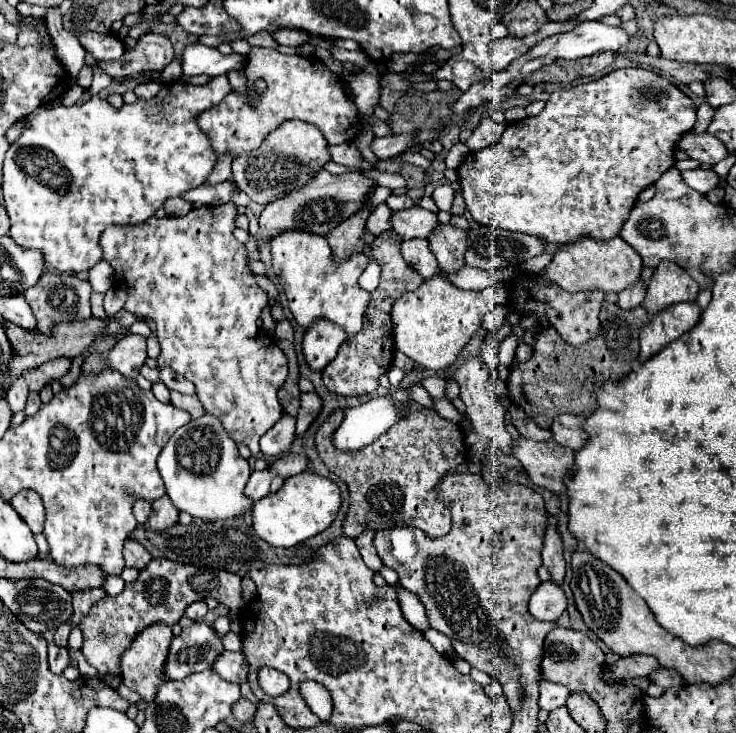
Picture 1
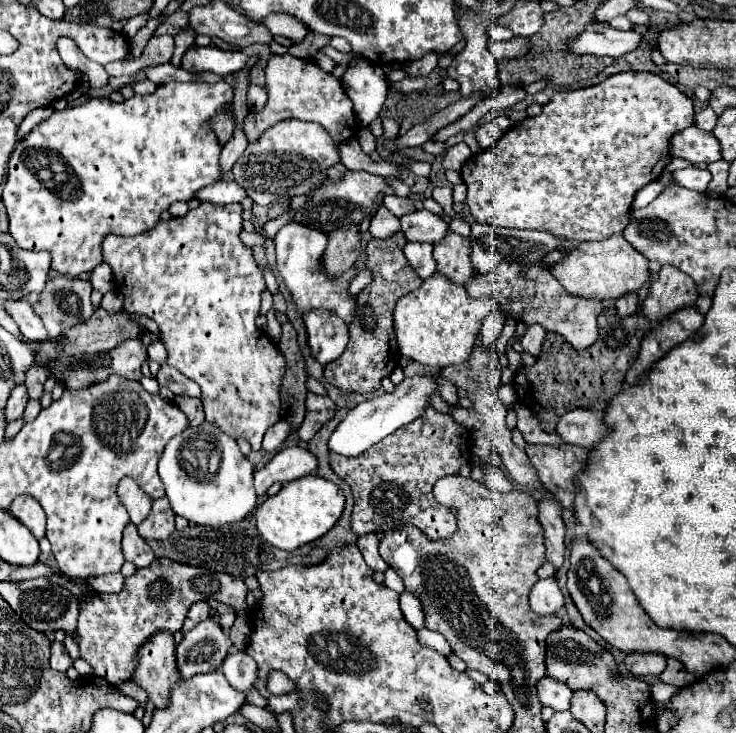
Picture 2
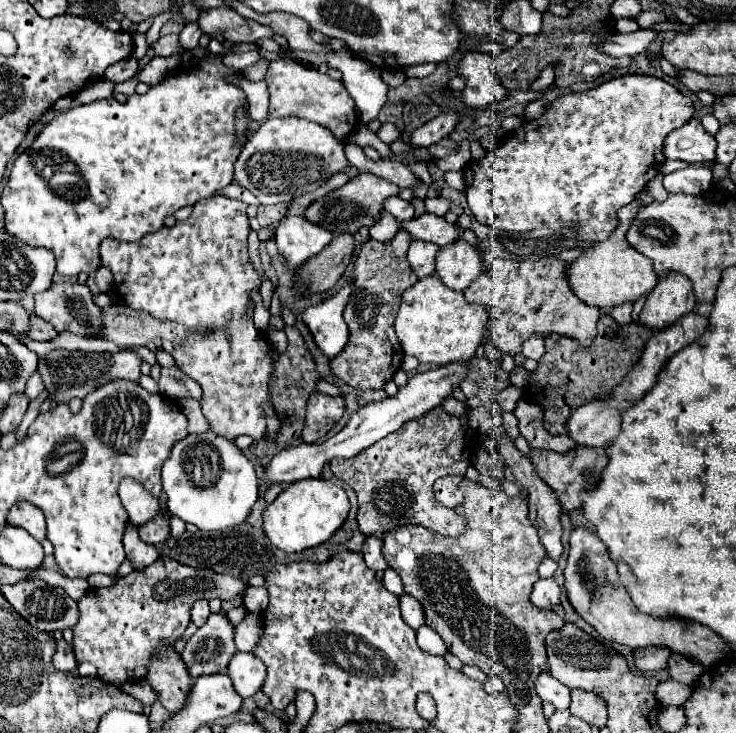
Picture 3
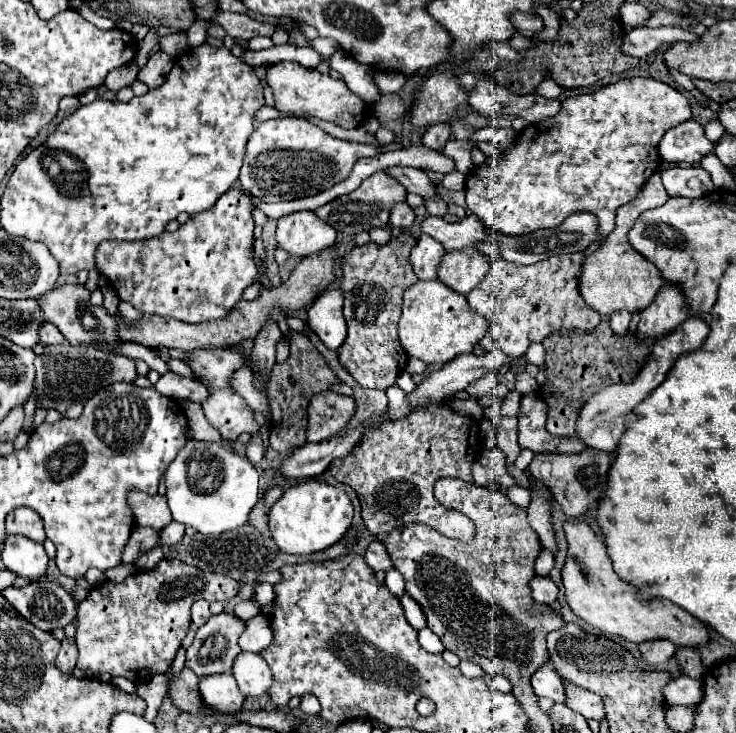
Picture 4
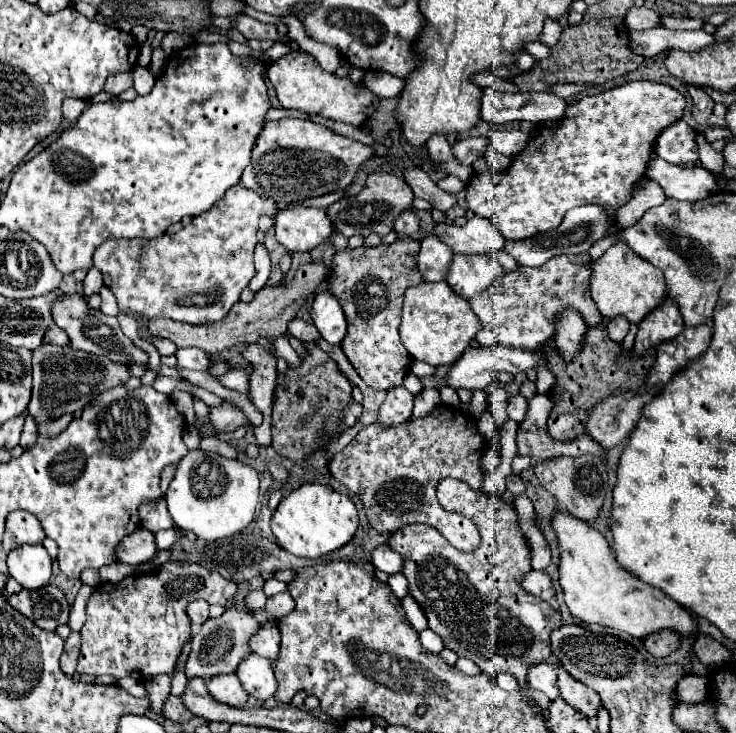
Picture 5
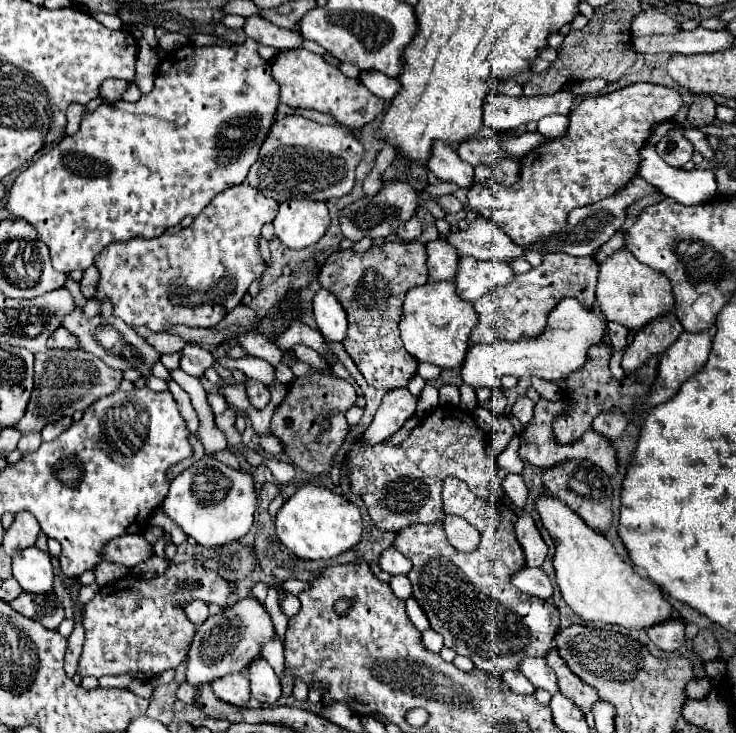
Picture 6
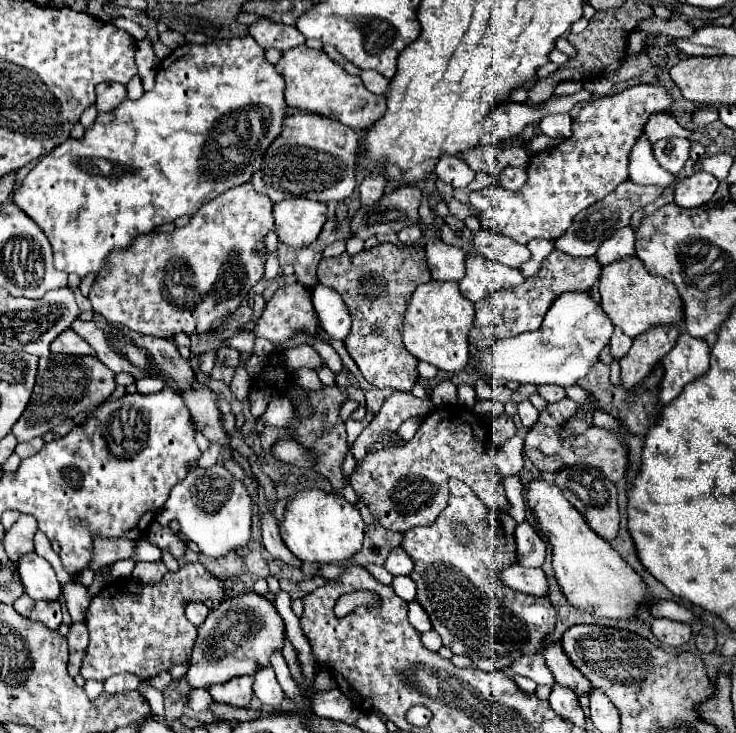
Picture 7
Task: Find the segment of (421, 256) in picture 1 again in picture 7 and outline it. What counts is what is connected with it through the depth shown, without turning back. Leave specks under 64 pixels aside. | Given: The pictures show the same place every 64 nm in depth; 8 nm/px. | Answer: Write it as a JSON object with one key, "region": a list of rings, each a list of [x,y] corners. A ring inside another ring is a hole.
{"region":[[[428,234],[426,256],[432,280],[460,280],[464,276],[466,252],[460,250],[458,246],[450,246],[440,238]]]}

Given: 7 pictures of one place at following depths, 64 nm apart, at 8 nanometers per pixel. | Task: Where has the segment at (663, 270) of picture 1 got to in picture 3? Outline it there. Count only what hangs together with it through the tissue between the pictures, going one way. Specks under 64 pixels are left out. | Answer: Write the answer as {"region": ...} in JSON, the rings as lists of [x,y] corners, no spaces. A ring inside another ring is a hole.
{"region":[[[668,272],[658,278],[654,290],[650,290],[646,304],[640,312],[640,322],[650,328],[666,328],[674,324],[684,312],[694,310],[696,296],[692,282],[680,272]]]}

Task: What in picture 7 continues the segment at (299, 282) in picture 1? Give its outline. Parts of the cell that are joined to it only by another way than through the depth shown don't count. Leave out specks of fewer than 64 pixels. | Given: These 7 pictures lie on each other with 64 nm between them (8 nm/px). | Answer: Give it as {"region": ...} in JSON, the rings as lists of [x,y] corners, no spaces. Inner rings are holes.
{"region":[[[288,198],[274,204],[278,240],[292,248],[312,244],[326,224],[326,204],[308,198]]]}

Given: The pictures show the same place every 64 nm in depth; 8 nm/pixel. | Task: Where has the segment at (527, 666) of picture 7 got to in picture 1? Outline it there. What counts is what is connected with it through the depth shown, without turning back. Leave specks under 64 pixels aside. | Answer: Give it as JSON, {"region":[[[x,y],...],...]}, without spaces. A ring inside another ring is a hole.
{"region":[[[542,680],[539,682],[539,707],[546,712],[556,710],[556,708],[565,706],[569,694],[570,691],[565,686]]]}

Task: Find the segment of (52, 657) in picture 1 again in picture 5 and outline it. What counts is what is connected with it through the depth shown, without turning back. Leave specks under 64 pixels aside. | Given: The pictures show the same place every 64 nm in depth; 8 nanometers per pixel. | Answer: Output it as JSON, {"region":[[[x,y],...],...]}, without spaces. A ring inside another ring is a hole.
{"region":[[[72,632],[64,642],[64,652],[60,656],[60,668],[66,676],[72,676],[76,672],[76,662],[80,654],[80,634]]]}

